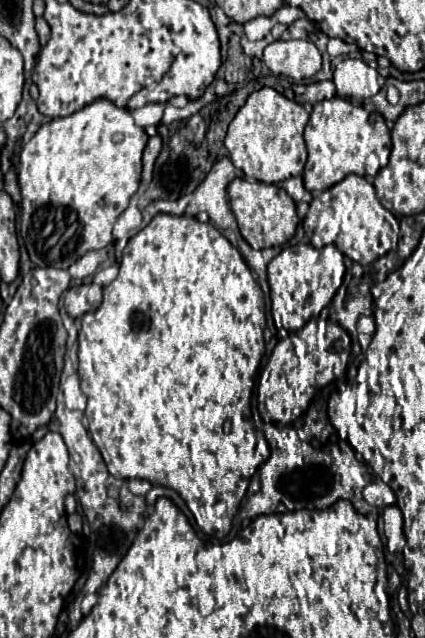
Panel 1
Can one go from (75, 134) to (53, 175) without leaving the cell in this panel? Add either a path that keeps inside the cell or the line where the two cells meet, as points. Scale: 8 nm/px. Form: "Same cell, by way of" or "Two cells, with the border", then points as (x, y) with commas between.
Same cell, by way of (66, 157)

